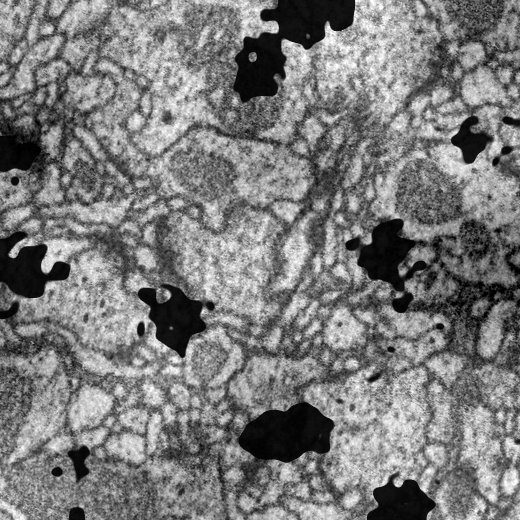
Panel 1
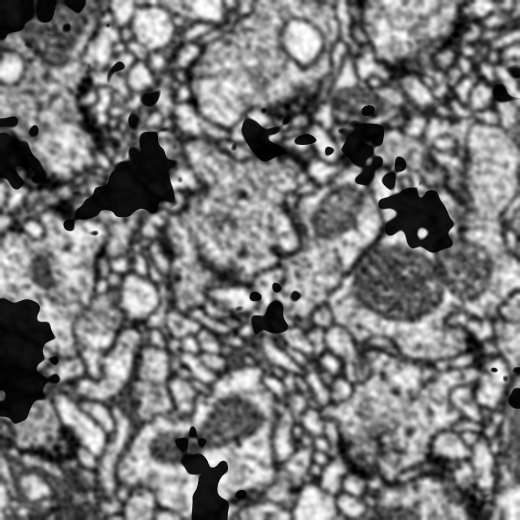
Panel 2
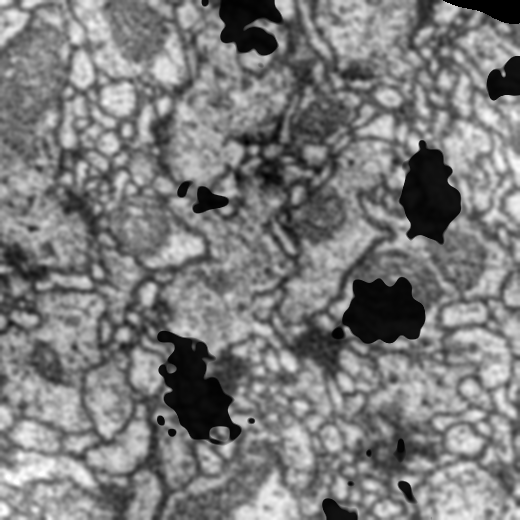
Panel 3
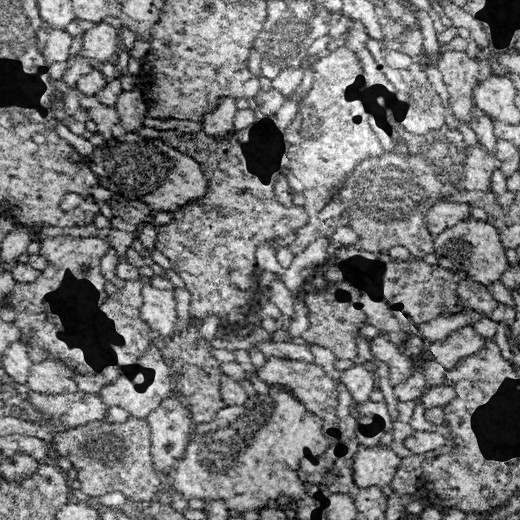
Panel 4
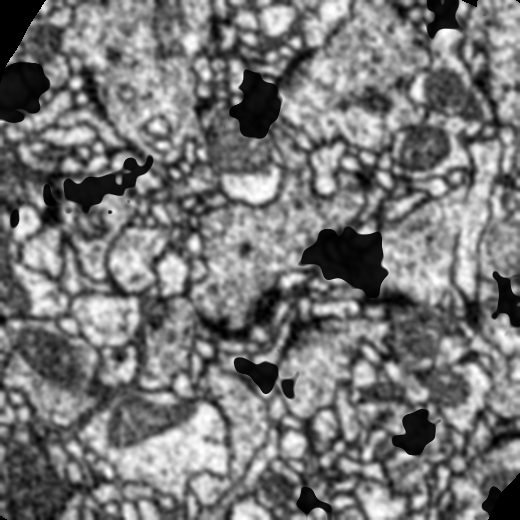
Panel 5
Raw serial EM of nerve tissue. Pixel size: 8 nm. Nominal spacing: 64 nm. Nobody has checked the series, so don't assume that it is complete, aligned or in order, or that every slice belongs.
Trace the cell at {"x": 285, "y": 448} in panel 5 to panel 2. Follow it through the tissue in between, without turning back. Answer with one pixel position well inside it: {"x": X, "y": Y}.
{"x": 313, "y": 425}

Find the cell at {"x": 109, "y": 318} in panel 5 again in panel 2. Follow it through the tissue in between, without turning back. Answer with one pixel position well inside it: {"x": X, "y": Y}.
{"x": 118, "y": 366}

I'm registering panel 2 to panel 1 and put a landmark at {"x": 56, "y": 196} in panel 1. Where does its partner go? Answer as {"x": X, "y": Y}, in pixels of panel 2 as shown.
{"x": 361, "y": 67}

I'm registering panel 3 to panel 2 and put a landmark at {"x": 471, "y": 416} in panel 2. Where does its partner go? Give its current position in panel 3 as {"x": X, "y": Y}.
{"x": 488, "y": 402}

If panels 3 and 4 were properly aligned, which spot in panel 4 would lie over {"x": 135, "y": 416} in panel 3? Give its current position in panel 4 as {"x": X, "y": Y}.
{"x": 152, "y": 351}

